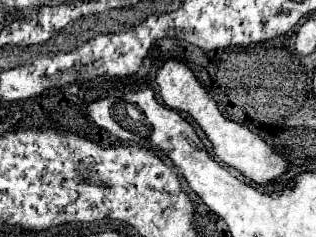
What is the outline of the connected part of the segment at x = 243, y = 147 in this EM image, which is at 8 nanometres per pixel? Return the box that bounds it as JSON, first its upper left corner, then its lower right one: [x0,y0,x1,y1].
[157,60,289,184]

